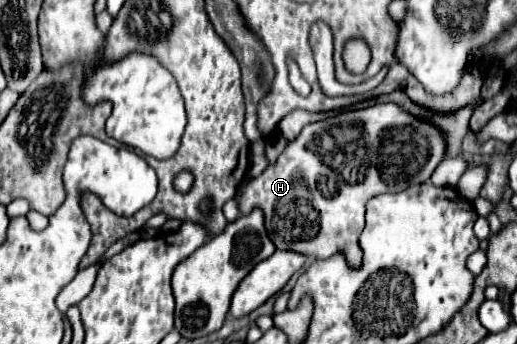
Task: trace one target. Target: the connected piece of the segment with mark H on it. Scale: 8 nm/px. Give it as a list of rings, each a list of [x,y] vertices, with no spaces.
[[[388,102],[388,104],[374,104],[370,108],[362,108],[362,110],[350,110],[350,112],[340,112],[338,116],[334,118],[326,118],[326,120],[320,120],[320,122],[314,122],[314,124],[308,124],[300,136],[296,140],[292,140],[284,152],[278,156],[278,160],[266,168],[266,172],[260,176],[260,178],[254,178],[254,180],[248,180],[244,186],[238,186],[238,192],[236,192],[236,200],[238,200],[238,208],[242,214],[248,214],[252,208],[260,206],[262,212],[264,212],[264,218],[266,218],[266,230],[270,234],[270,238],[274,240],[276,248],[278,250],[292,250],[292,252],[298,252],[298,254],[304,254],[304,256],[312,256],[316,260],[326,260],[326,258],[332,258],[334,254],[344,254],[346,260],[350,260],[352,264],[358,264],[360,262],[360,256],[362,256],[362,250],[358,246],[358,236],[360,232],[364,230],[364,214],[366,214],[366,202],[378,194],[384,194],[384,192],[402,192],[404,188],[408,186],[414,186],[414,184],[422,184],[426,180],[430,180],[432,172],[436,170],[436,166],[444,160],[446,156],[446,134],[442,132],[442,128],[438,128],[436,124],[428,122],[428,120],[422,120],[410,112],[404,112],[400,106],[396,106],[394,102]]]

